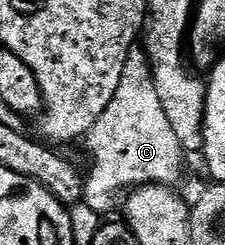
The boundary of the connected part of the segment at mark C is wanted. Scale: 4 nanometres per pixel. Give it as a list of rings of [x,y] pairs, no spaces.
[[[136,45],[128,53],[119,88],[112,94],[111,103],[98,112],[85,138],[94,166],[86,176],[82,200],[102,217],[108,216],[116,203],[118,206],[115,197],[123,190],[147,184],[178,184],[186,159],[159,100],[154,73],[142,46]]]

